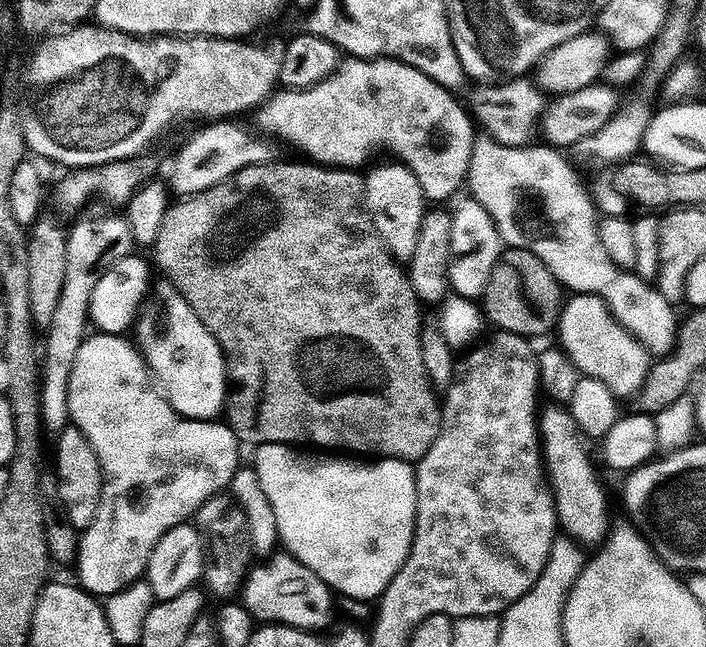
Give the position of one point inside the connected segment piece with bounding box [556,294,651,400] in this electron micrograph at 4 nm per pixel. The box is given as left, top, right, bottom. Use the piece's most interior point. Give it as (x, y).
(601, 349)

